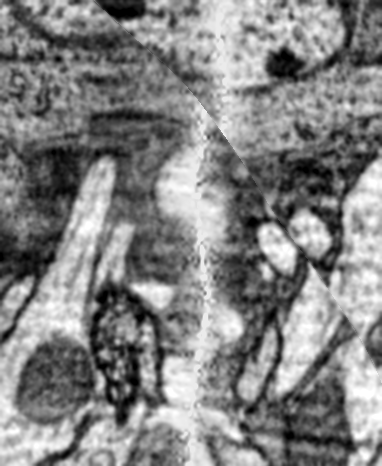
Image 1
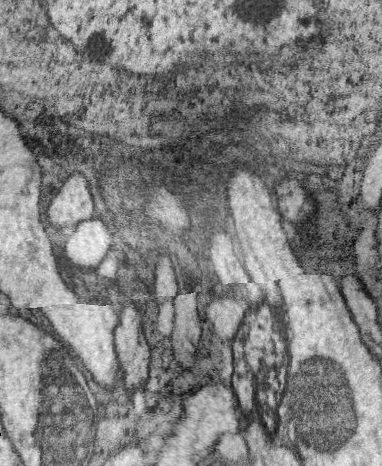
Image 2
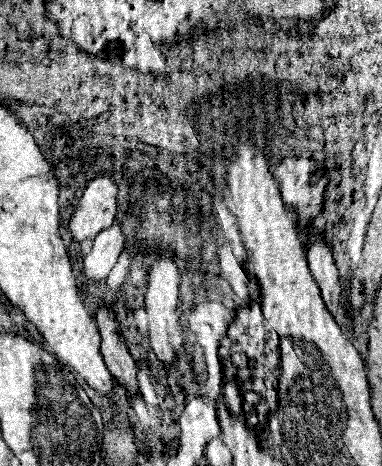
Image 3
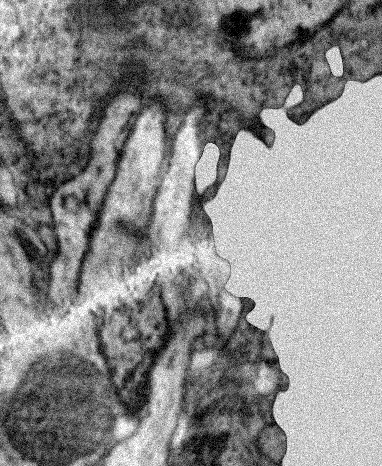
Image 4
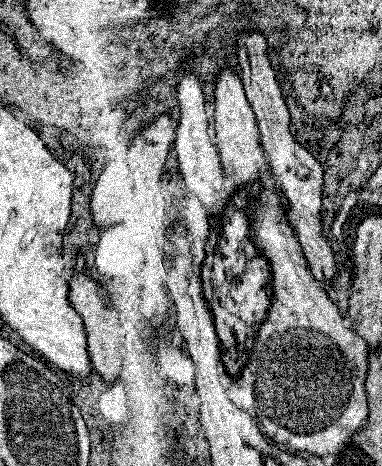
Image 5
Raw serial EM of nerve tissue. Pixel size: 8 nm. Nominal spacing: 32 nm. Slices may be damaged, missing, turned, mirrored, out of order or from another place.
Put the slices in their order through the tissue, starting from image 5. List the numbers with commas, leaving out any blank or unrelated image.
5, 4, 3, 2, 1

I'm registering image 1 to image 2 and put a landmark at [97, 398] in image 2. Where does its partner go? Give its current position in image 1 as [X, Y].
[287, 407]

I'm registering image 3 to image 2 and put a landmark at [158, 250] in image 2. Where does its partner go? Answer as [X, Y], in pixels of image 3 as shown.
[163, 258]

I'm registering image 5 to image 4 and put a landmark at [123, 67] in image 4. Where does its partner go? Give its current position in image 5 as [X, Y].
[262, 42]

